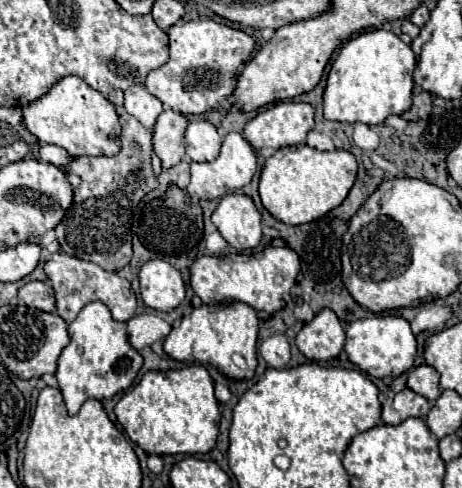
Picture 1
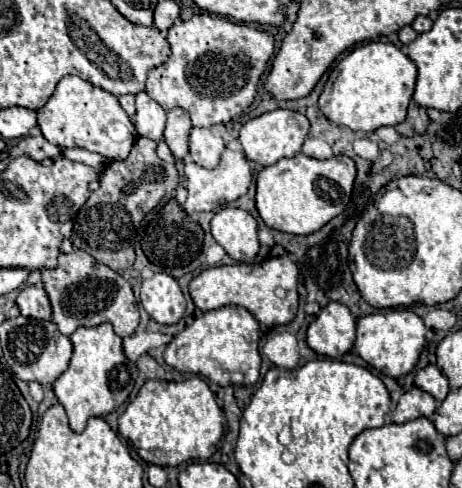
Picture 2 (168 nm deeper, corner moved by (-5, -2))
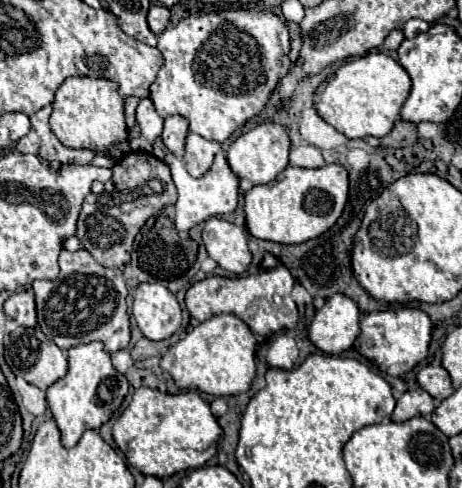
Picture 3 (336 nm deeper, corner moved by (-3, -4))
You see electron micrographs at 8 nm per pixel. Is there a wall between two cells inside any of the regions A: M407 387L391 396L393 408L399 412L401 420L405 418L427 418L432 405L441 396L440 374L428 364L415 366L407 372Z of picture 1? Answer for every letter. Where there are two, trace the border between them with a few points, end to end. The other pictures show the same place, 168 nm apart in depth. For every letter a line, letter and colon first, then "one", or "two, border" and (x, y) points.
A: two, border (407, 387), (422, 395), (431, 405)

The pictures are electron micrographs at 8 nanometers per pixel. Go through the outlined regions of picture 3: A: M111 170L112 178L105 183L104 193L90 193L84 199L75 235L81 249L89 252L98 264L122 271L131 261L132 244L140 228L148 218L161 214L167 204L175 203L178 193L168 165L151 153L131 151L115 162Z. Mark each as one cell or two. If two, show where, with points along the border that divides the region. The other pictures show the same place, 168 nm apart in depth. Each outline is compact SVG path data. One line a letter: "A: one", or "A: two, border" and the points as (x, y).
A: one

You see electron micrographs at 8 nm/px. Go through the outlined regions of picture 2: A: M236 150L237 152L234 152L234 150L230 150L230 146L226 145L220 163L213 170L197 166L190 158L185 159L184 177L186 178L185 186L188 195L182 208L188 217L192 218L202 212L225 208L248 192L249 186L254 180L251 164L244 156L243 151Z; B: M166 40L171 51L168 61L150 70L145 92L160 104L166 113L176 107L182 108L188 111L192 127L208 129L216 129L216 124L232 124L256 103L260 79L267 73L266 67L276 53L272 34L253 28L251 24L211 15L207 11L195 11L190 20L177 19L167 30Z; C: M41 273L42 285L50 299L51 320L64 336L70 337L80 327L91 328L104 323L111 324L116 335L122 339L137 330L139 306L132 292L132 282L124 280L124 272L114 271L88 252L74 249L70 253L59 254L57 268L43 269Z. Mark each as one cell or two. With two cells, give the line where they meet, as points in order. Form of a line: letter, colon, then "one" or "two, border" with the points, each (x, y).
A: one
B: one
C: one

